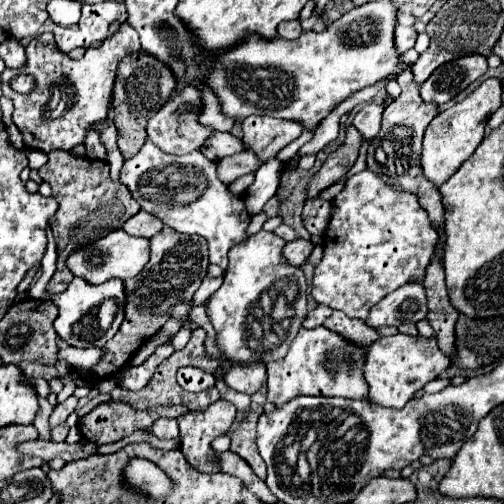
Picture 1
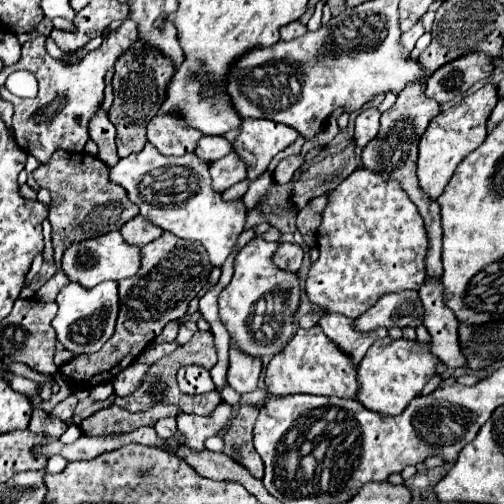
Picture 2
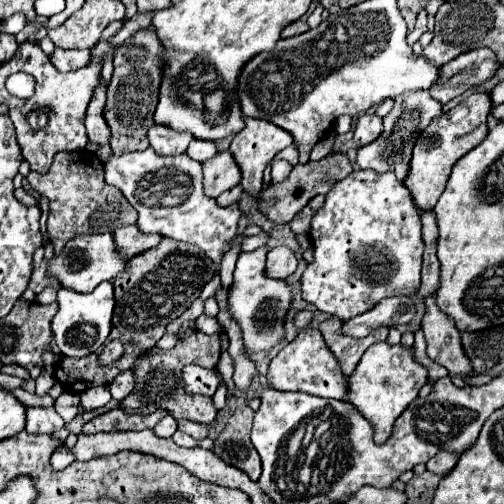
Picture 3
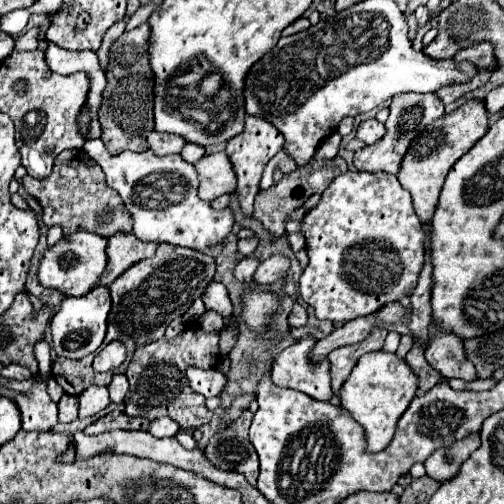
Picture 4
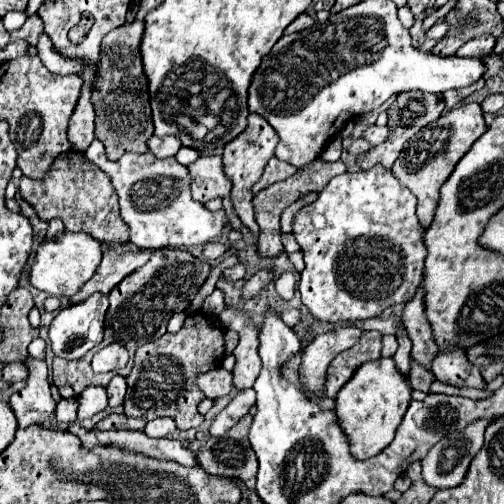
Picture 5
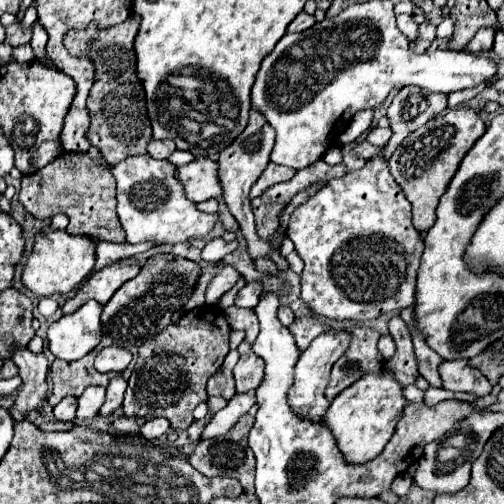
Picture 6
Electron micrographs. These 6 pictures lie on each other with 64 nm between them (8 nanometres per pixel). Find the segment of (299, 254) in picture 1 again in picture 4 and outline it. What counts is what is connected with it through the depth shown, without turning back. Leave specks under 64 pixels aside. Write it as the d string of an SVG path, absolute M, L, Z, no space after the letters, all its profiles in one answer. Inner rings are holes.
M272 254L256 270L256 284L274 284L284 280L290 270L290 260L284 254Z

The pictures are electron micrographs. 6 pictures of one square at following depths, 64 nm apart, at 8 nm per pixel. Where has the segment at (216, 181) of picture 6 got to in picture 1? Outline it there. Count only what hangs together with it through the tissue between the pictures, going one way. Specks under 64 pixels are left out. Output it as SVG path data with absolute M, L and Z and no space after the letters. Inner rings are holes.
M240 152L234 156L226 156L224 160L218 160L218 172L220 178L224 178L226 184L232 184L236 178L248 174L248 172L256 172L262 166L260 158L256 156L256 152Z

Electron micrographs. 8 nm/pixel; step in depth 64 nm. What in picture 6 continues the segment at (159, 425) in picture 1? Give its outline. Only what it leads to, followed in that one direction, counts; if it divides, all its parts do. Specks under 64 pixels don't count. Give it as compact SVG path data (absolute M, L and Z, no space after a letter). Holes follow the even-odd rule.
M152 418L152 420L148 420L148 422L142 426L140 434L142 434L144 438L148 438L148 440L158 440L158 438L162 438L164 434L168 434L170 430L172 430L172 426L170 426L170 422L168 422L166 418Z

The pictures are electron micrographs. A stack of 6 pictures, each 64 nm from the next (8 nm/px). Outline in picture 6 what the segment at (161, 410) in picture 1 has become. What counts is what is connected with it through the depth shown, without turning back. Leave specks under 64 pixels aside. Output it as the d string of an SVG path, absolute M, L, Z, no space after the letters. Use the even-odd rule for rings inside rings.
M120 416L120 418L116 418L110 426L112 426L116 432L120 432L120 434L138 434L144 422L146 422L144 418L132 418L132 420L130 420L130 418Z

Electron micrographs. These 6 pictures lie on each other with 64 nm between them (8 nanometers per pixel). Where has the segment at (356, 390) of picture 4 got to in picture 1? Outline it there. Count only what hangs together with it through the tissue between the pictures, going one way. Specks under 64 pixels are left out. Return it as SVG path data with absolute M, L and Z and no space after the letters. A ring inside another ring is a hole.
M396 334L378 338L368 350L368 360L364 366L364 378L370 386L370 402L390 408L402 408L422 386L450 368L450 358L438 348L434 338Z

